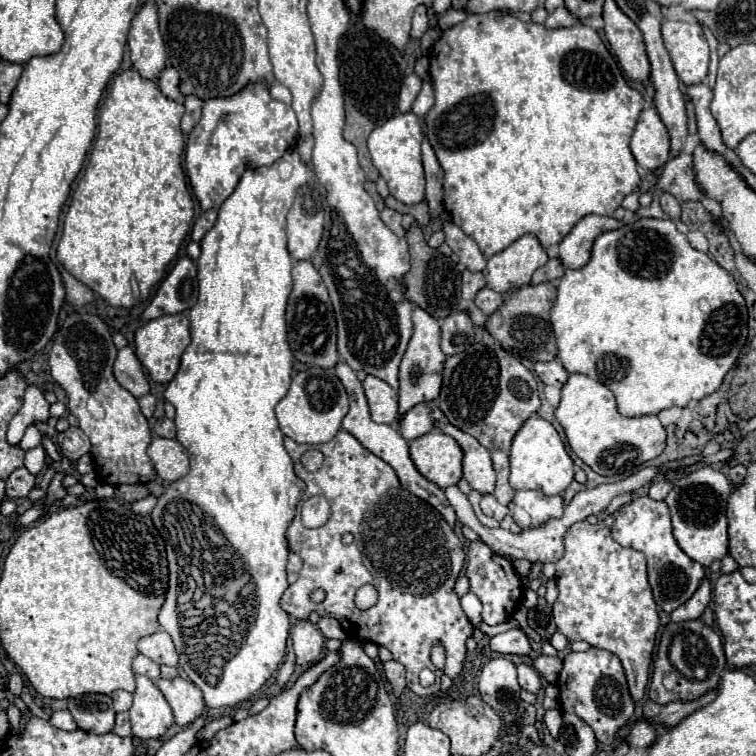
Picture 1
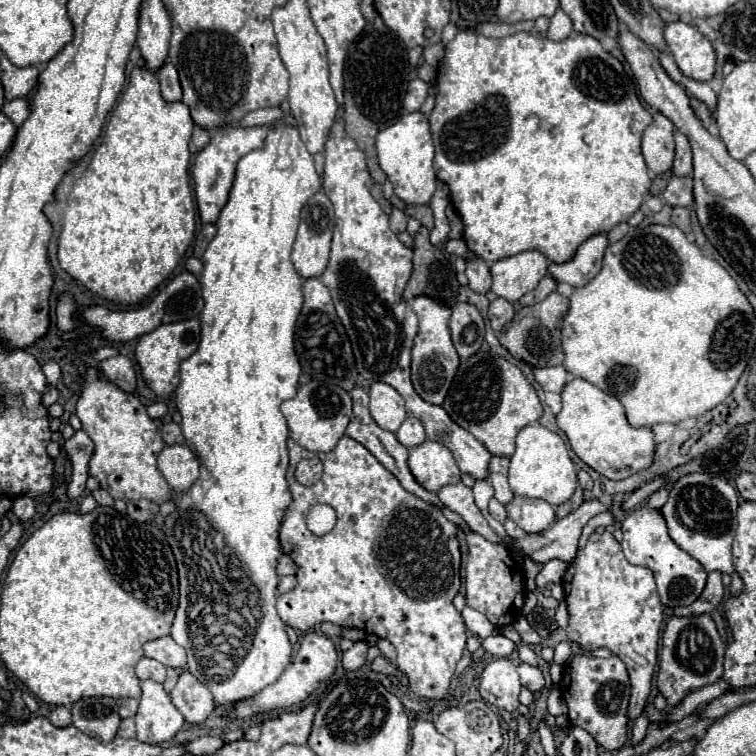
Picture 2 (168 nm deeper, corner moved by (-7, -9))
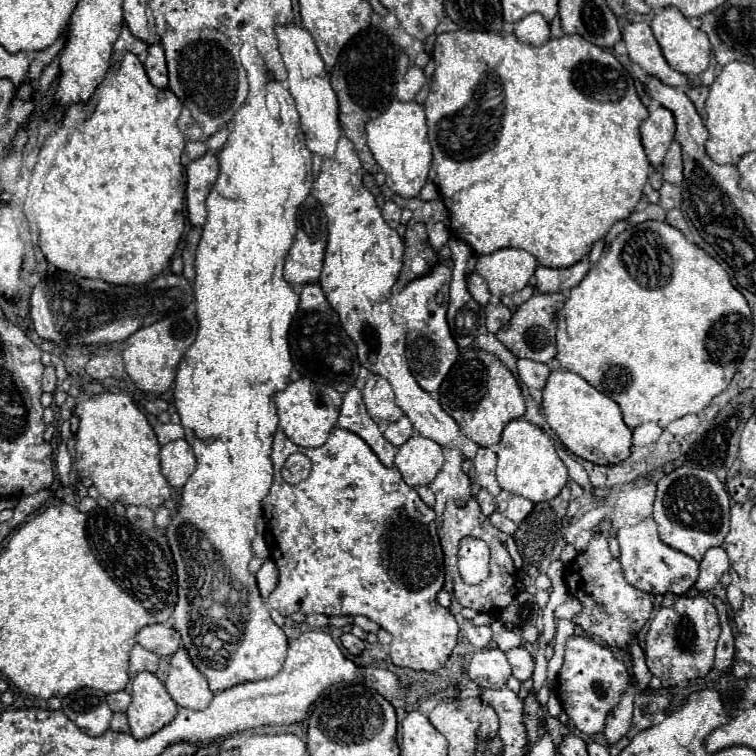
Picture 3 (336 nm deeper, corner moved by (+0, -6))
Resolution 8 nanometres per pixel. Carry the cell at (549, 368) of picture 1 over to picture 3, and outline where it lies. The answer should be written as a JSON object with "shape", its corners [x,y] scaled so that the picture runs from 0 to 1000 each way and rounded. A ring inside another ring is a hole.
{"shape":[[[694,474],[687,476],[684,487],[687,487],[687,500],[692,503],[692,508],[710,516],[716,516],[724,508],[724,500],[729,495],[729,487],[724,481],[694,476]]]}

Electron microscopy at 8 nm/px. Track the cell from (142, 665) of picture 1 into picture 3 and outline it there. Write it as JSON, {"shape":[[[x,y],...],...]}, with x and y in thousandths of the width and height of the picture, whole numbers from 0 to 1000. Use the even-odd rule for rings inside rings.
{"shape":[[[179,852],[179,854],[173,857],[173,878],[171,878],[171,889],[173,889],[173,892],[189,889],[189,886],[194,886],[194,889],[208,889],[208,878],[210,878],[210,870],[208,870],[202,862],[192,860],[192,857],[184,854],[184,852]]]}

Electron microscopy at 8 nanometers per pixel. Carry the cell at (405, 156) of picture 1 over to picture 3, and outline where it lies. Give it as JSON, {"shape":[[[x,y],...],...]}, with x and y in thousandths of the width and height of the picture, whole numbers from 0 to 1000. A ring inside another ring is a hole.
{"shape":[[[522,132],[512,140],[512,146],[501,156],[488,159],[483,172],[496,214],[512,230],[512,246],[522,257],[530,257],[536,262],[554,259],[566,239],[570,221],[570,190],[567,190],[560,140],[552,135]]]}

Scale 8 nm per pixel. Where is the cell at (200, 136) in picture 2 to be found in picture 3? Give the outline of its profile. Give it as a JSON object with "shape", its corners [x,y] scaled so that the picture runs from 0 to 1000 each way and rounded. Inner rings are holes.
{"shape":[[[247,185],[247,193],[245,193],[245,209],[247,209],[247,214],[263,209],[271,201],[274,201],[274,193],[269,188],[263,188],[263,185]]]}

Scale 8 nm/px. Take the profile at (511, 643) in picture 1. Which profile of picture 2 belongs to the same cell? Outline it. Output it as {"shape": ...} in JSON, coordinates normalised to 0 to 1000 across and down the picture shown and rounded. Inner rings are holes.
{"shape":[[[653,840],[653,843],[640,845],[640,848],[638,848],[638,856],[640,856],[648,866],[653,866],[653,869],[672,869],[672,866],[677,866],[677,861],[683,858],[680,848],[675,848],[675,845],[667,843],[667,840]]]}

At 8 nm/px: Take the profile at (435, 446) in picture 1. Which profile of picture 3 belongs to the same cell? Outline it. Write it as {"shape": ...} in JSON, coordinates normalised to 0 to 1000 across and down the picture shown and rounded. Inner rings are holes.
{"shape":[[[546,574],[533,590],[528,590],[522,603],[522,616],[541,643],[570,640],[586,611],[583,590],[557,574]]]}

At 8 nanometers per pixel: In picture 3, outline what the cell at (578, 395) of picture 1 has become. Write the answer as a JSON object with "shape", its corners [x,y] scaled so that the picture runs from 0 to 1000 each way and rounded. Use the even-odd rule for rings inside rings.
{"shape":[[[747,487],[731,489],[718,513],[718,545],[726,563],[742,585],[766,606],[784,614],[819,614],[835,603],[837,569],[824,558],[821,540],[813,529],[787,516],[766,495]]]}

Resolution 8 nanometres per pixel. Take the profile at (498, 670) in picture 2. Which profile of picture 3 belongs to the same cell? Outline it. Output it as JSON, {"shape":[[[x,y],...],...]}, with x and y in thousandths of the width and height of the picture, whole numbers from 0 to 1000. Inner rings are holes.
{"shape":[[[639,857],[620,876],[620,897],[639,913],[668,910],[676,897],[676,881],[660,857]]]}

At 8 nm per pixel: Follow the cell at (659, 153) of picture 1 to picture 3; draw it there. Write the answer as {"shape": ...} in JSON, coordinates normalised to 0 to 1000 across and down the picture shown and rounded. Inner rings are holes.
{"shape":[[[864,135],[858,143],[856,159],[848,164],[848,188],[851,188],[858,214],[864,220],[877,214],[877,209],[890,188],[890,177],[893,177],[890,151],[882,143]]]}

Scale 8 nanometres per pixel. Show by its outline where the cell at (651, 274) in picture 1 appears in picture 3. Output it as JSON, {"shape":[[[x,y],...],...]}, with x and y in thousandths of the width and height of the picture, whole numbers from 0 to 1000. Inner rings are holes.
{"shape":[[[856,291],[843,299],[829,302],[806,323],[806,328],[800,328],[792,347],[782,352],[776,365],[761,381],[755,381],[755,386],[747,397],[747,405],[737,415],[737,429],[739,429],[737,476],[742,479],[742,484],[747,489],[766,495],[784,513],[790,513],[792,519],[811,526],[821,537],[824,556],[832,566],[840,566],[853,558],[869,558],[874,566],[880,566],[893,553],[901,553],[906,548],[922,548],[930,540],[935,540],[938,532],[948,521],[954,521],[962,513],[962,508],[967,505],[972,487],[983,476],[991,450],[993,450],[993,442],[996,442],[996,423],[993,423],[991,402],[988,402],[985,392],[970,381],[962,360],[948,349],[948,344],[943,344],[938,336],[933,336],[925,325],[914,323],[893,299],[888,299],[882,294],[872,294],[872,291]]]}

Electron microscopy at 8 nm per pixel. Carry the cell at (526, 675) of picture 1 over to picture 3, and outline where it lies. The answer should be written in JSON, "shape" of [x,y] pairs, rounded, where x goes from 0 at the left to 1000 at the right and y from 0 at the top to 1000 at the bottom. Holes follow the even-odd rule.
{"shape":[[[692,854],[676,857],[676,860],[671,862],[671,873],[673,873],[673,878],[676,878],[679,897],[684,897],[687,902],[694,902],[694,899],[702,897],[708,878],[705,878],[702,865],[700,865]]]}

